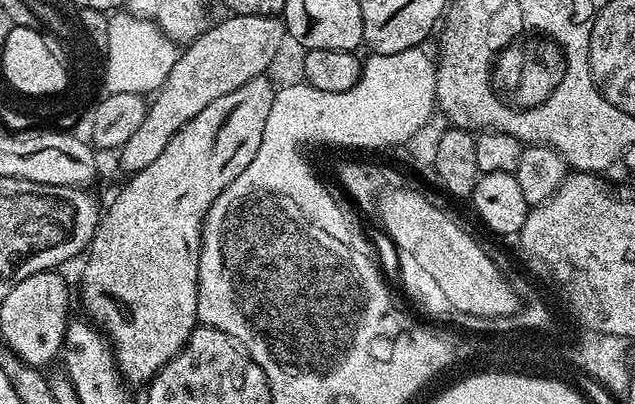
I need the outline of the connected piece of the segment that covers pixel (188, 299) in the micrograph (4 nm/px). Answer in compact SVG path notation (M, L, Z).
M268 75L251 78L251 82L243 82L239 90L215 98L211 106L199 110L199 114L167 142L163 154L159 154L151 166L143 166L143 170L128 177L129 181L118 190L109 209L106 212L104 209L97 221L97 232L89 244L84 257L85 269L81 272L81 304L85 307L84 315L104 331L112 344L117 370L130 385L148 385L160 368L181 352L193 329L198 327L201 227L215 198L219 198L219 194L251 166L251 158L259 154L275 91L275 84L269 79Z

